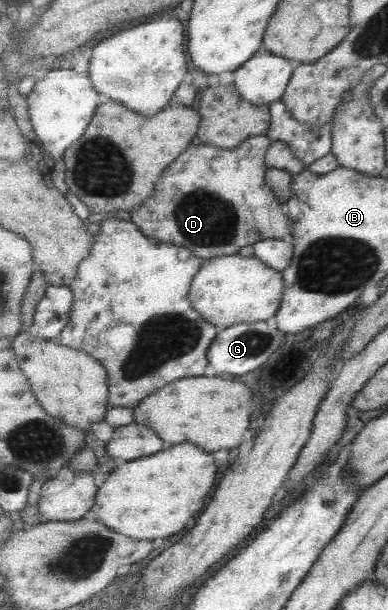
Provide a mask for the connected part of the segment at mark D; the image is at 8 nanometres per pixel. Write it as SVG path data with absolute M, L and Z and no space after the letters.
M265 134L249 138L235 149L221 149L206 144L191 145L162 172L155 192L130 213L130 219L139 225L146 237L181 245L194 251L202 261L222 255L236 255L242 247L253 246L260 240L291 240L295 231L289 219L287 204L283 204L267 184L269 167L266 158L273 143Z

